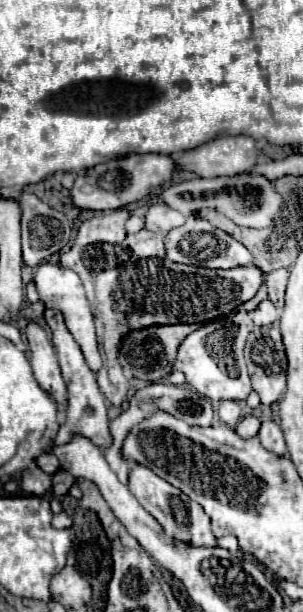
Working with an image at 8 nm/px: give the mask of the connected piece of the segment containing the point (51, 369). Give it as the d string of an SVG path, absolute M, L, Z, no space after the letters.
M28 321L26 327L26 335L28 335L28 345L30 345L30 365L34 369L34 377L40 383L42 389L46 389L58 405L66 405L66 385L60 373L60 365L54 353L54 347L48 339L46 329L36 323L36 321Z

